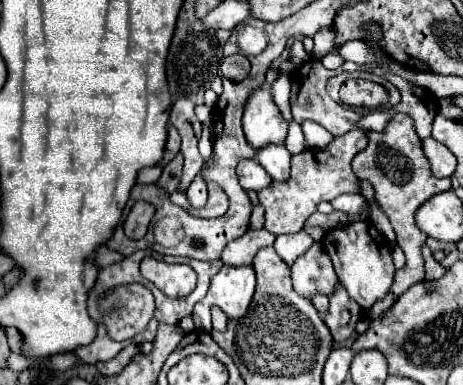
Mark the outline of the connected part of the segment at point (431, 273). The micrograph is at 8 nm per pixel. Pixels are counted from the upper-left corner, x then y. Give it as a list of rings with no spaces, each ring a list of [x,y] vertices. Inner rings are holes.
[[[424,247],[422,255],[424,255],[424,263],[426,263],[426,279],[438,279],[438,277],[442,277],[444,271],[446,271],[446,267],[442,267],[438,261],[434,261],[432,251],[428,247]]]

